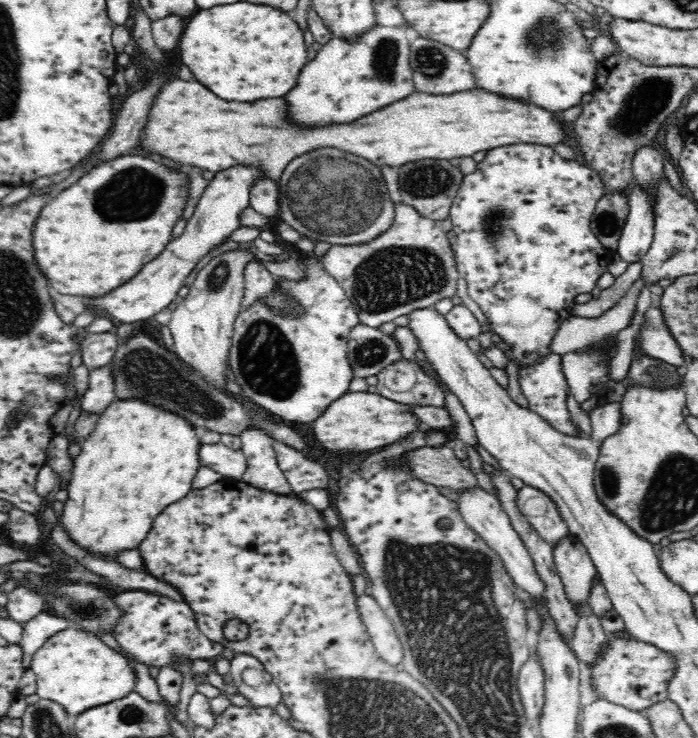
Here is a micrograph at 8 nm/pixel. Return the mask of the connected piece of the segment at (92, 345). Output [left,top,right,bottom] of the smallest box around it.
[81,330,119,370]

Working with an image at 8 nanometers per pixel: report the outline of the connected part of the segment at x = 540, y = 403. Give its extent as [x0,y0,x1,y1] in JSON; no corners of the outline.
[518,353,583,437]

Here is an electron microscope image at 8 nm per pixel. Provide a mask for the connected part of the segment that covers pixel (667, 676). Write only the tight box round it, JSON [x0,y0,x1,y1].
[590,635,676,711]

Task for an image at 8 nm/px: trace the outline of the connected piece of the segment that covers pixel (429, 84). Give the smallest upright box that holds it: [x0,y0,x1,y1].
[409,37,478,95]

